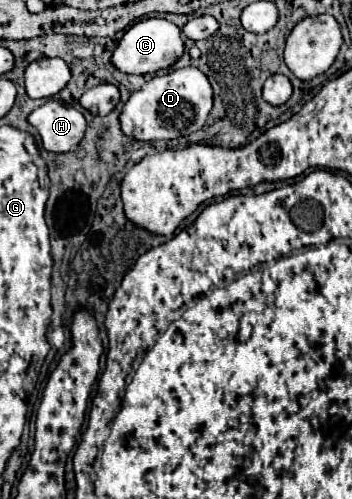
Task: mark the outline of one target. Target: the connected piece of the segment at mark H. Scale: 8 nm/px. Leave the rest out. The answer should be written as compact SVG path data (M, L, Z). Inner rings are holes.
M49 100L29 114L29 122L41 134L43 146L49 152L71 152L79 146L85 134L85 118L73 106L59 100Z

